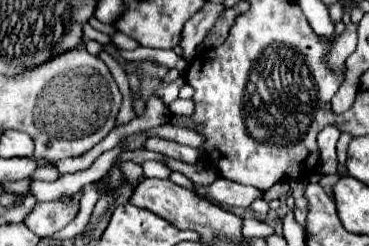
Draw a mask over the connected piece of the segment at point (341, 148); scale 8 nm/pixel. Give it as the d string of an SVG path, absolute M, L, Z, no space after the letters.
M341 133L336 146L337 161L339 164L345 164L347 160L347 149L352 139L349 133Z

